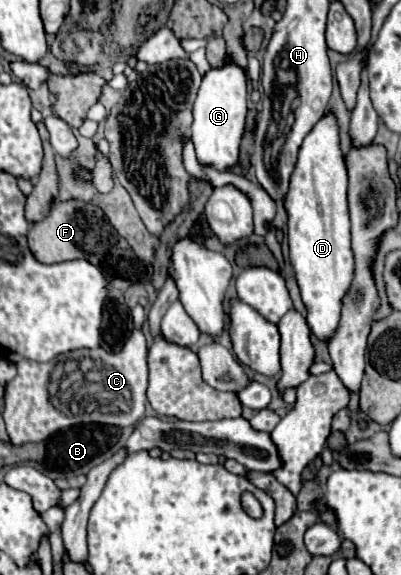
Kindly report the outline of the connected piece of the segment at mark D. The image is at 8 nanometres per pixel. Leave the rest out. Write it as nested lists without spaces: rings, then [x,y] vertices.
[[[324,115],[304,139],[290,191],[284,201],[288,211],[288,259],[306,307],[306,323],[312,337],[328,343],[340,323],[344,297],[354,281],[354,253],[350,247],[348,217],[348,175],[338,141],[338,125],[332,115]]]

